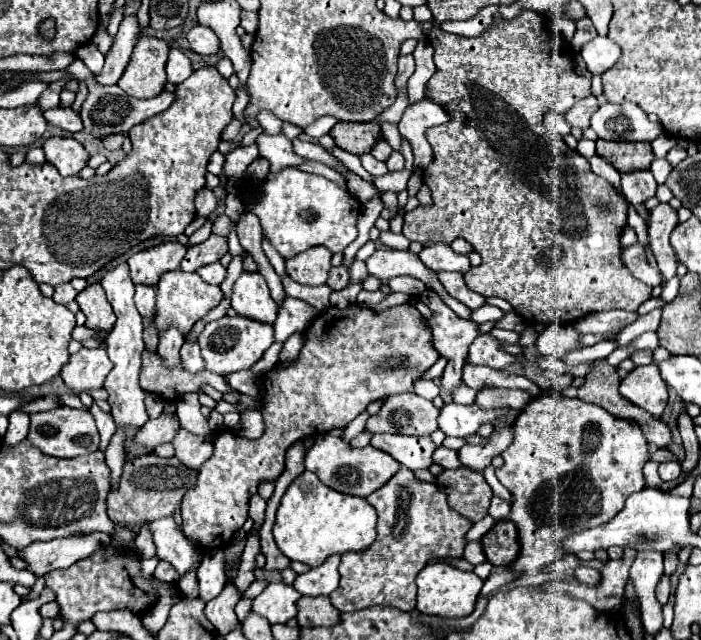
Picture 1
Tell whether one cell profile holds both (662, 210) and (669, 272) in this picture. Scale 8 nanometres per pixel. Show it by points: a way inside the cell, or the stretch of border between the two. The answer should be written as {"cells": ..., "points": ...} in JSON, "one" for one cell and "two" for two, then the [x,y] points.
{"cells":"one","points":[[664,245]]}

